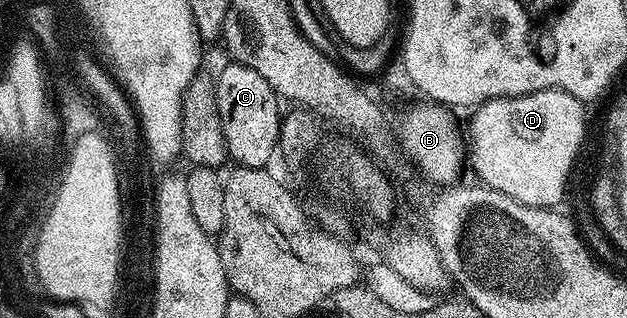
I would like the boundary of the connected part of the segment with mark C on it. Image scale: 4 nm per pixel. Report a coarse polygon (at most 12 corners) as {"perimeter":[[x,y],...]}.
{"perimeter":[[244,64],[215,76],[227,155],[267,168],[279,96]]}

